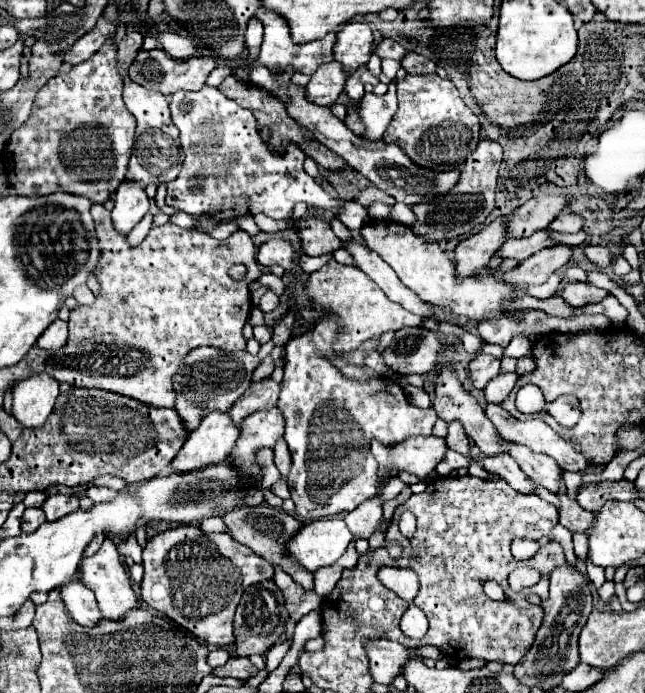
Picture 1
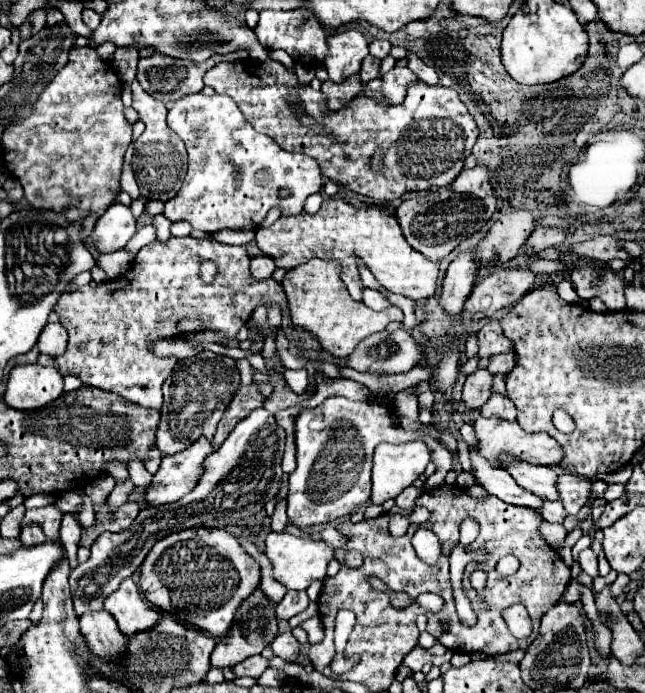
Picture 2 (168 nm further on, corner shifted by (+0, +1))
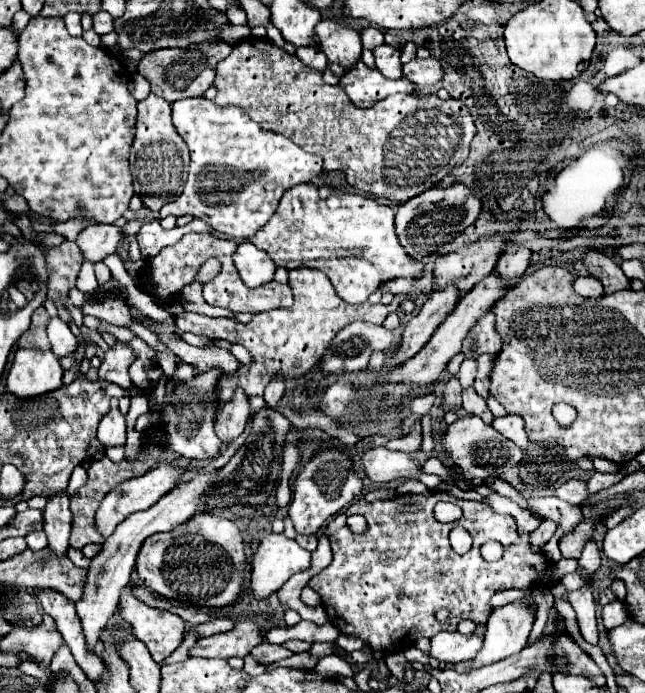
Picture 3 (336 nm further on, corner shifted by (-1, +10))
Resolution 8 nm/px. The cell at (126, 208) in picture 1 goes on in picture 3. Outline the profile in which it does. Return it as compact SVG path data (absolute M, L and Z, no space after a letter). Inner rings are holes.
M97 224L85 228L75 242L81 248L83 260L101 262L115 252L119 238L121 238L121 228L113 224Z

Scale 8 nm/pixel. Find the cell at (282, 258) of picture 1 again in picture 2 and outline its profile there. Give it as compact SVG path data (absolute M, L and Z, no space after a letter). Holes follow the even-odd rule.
M258 255L258 257L252 257L250 271L252 271L254 279L268 279L268 277L272 277L274 269L276 269L274 259L270 259L268 255Z

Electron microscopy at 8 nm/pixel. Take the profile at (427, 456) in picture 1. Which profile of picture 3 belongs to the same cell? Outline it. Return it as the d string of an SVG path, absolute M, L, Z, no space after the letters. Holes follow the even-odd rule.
M383 446L367 450L361 456L361 468L365 470L367 478L377 482L377 484L387 484L391 480L399 478L411 478L411 480L421 480L429 488L435 488L441 480L437 476L423 474L415 462L411 460L409 454L405 452L391 452Z

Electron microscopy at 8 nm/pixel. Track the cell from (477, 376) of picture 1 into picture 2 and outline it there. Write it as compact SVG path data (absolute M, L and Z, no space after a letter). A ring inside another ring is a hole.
M476 369L466 377L462 399L468 409L480 409L488 401L492 395L492 379L494 375L488 369Z

